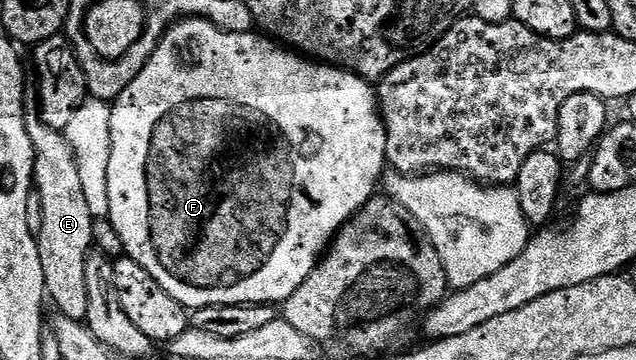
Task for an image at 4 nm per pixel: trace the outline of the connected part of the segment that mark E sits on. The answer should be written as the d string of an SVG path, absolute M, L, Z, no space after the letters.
M40 114L25 116L25 128L33 142L33 182L41 208L41 227L36 231L39 261L43 261L46 296L60 314L84 321L87 317L87 257L94 250L94 217L87 209L75 153L62 132L48 127Z

